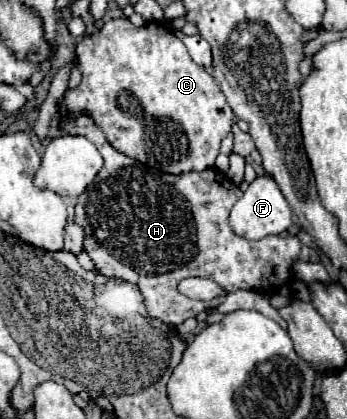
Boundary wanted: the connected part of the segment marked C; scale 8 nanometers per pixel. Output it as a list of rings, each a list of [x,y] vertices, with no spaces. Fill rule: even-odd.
[[[111,19],[107,21],[101,29],[89,33],[89,35],[83,35],[83,39],[77,43],[77,61],[79,61],[79,69],[83,73],[83,79],[81,83],[75,87],[75,89],[69,89],[63,97],[63,107],[77,115],[81,111],[87,111],[93,121],[101,127],[101,131],[105,133],[107,141],[123,155],[127,157],[133,157],[149,167],[157,167],[165,173],[173,173],[173,175],[179,175],[179,173],[189,173],[189,171],[205,171],[205,169],[213,169],[215,167],[215,157],[219,155],[219,145],[221,141],[231,133],[231,121],[233,121],[233,111],[231,107],[227,105],[225,101],[225,95],[223,91],[219,89],[219,85],[215,83],[215,79],[203,69],[199,67],[187,53],[187,47],[183,45],[183,41],[179,41],[173,31],[165,25],[165,23],[157,23],[157,21],[151,21],[151,23],[145,23],[143,27],[135,27],[129,23],[129,19]]]

